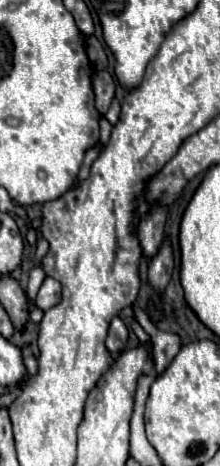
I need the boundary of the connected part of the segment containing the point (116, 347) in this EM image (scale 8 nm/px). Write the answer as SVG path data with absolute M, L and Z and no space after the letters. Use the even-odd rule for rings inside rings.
M114 317L110 323L110 331L108 331L108 339L106 339L106 347L112 355L120 353L128 343L128 329L122 323L120 317Z

